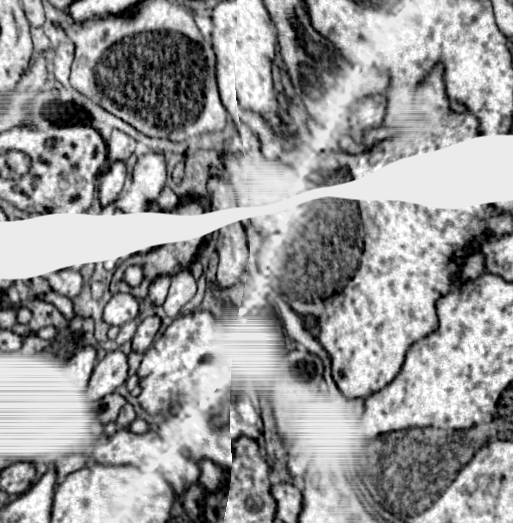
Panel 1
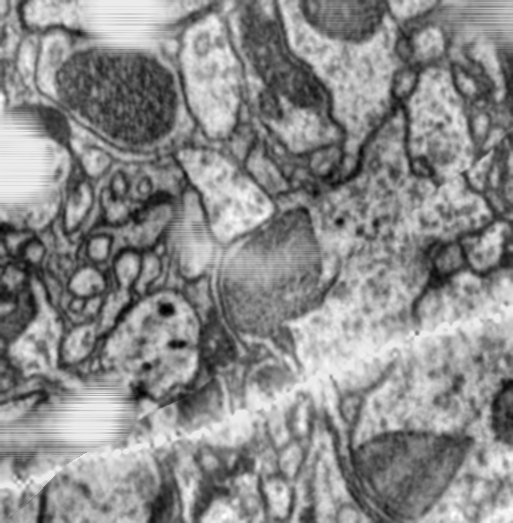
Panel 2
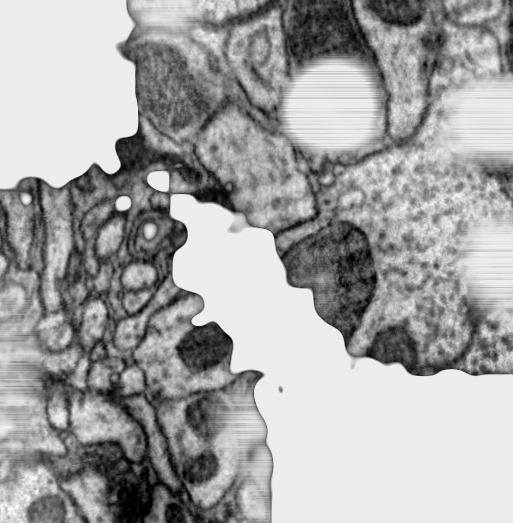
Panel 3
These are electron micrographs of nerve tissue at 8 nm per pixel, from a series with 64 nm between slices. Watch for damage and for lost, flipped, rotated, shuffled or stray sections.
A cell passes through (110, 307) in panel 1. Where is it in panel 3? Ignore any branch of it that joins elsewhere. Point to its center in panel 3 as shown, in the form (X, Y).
(140, 276)

